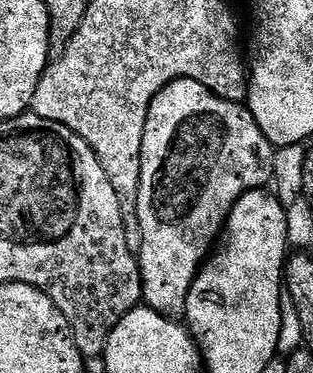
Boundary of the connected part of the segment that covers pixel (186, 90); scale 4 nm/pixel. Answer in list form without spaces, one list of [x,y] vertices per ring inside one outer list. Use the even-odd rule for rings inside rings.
[[[184,77],[177,79],[173,83],[169,83],[155,96],[149,107],[145,135],[141,143],[141,191],[137,191],[137,219],[141,223],[141,235],[143,236],[141,247],[137,250],[141,283],[143,284],[142,304],[172,319],[182,318],[186,314],[189,291],[193,287],[196,275],[199,274],[212,252],[213,246],[218,242],[219,234],[223,232],[223,224],[227,222],[227,216],[231,214],[231,208],[237,203],[237,199],[241,199],[243,193],[262,189],[272,184],[276,150],[276,146],[271,145],[269,139],[265,139],[261,127],[257,127],[257,123],[246,104],[221,99],[215,96],[213,91],[209,91],[209,87],[205,87],[193,79],[185,79]]]

